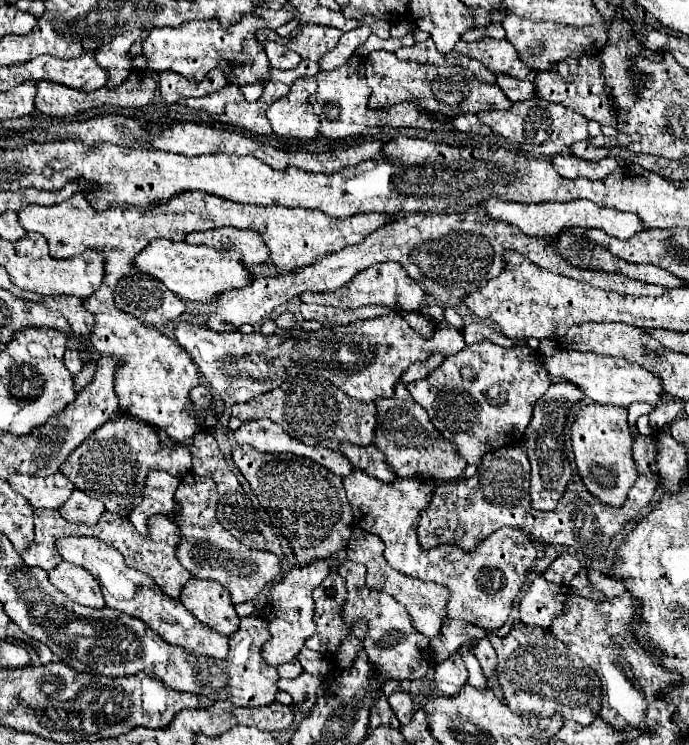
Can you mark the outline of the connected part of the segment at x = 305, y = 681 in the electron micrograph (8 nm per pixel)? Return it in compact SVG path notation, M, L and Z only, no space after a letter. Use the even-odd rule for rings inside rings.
M302 674L294 680L280 678L278 688L288 692L294 700L294 706L306 716L316 702L316 694L318 694L318 688L320 688L320 678L314 678L310 674Z

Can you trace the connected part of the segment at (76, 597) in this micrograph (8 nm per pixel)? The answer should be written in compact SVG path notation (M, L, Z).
M60 562L54 570L48 572L48 578L58 590L62 590L70 600L74 600L78 604L90 606L90 608L102 608L104 606L102 592L100 592L96 578L90 576L80 566Z

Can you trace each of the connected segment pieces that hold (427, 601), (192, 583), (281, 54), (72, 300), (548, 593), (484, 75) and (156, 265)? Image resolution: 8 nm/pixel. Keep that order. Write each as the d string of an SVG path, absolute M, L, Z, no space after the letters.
M354 526L352 536L348 540L348 548L346 554L350 560L360 562L366 566L366 588L370 590L382 590L386 594L390 594L396 602L402 602L402 606L408 608L408 614L414 622L414 628L426 636L428 640L432 640L442 626L442 620L446 618L446 598L448 598L448 590L434 584L434 582L422 582L422 580L414 580L394 568L390 568L390 564L384 558L384 546L382 546L382 538L378 538L376 534L366 534L366 530L358 530Z
M192 578L182 586L180 602L208 628L216 630L218 634L232 636L238 630L238 614L230 602L228 590L210 580Z
M272 40L266 42L264 50L266 50L266 56L268 56L272 68L290 70L290 68L296 68L298 62L302 60L302 58L300 58L298 54L294 54L290 48L286 48L286 46L278 44L278 42L272 42Z
M46 296L42 304L50 310L60 312L70 322L78 338L86 338L94 328L94 316L90 310L86 310L86 306L82 306L82 302L84 298L78 296Z
M538 576L530 584L524 598L520 600L520 620L524 624L548 628L552 618L564 610L566 592L568 592L566 586L552 584L548 580L544 580L542 576Z
M466 60L466 68L470 68L472 74L482 82L496 82L494 74L490 74L490 70L486 70L486 66L482 66L478 60Z
M154 240L146 246L138 258L134 258L134 268L142 274L150 274L166 284L174 294L192 302L210 302L216 294L228 288L242 288L250 284L248 270L240 264L240 254L236 250L218 252L206 246L190 246L186 242Z

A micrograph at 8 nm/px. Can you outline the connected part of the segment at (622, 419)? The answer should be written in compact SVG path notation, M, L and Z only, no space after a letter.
M590 404L584 406L572 424L572 450L576 456L576 464L586 488L604 504L622 508L628 490L638 480L638 470L632 458L632 444L634 436L628 426L628 410Z

